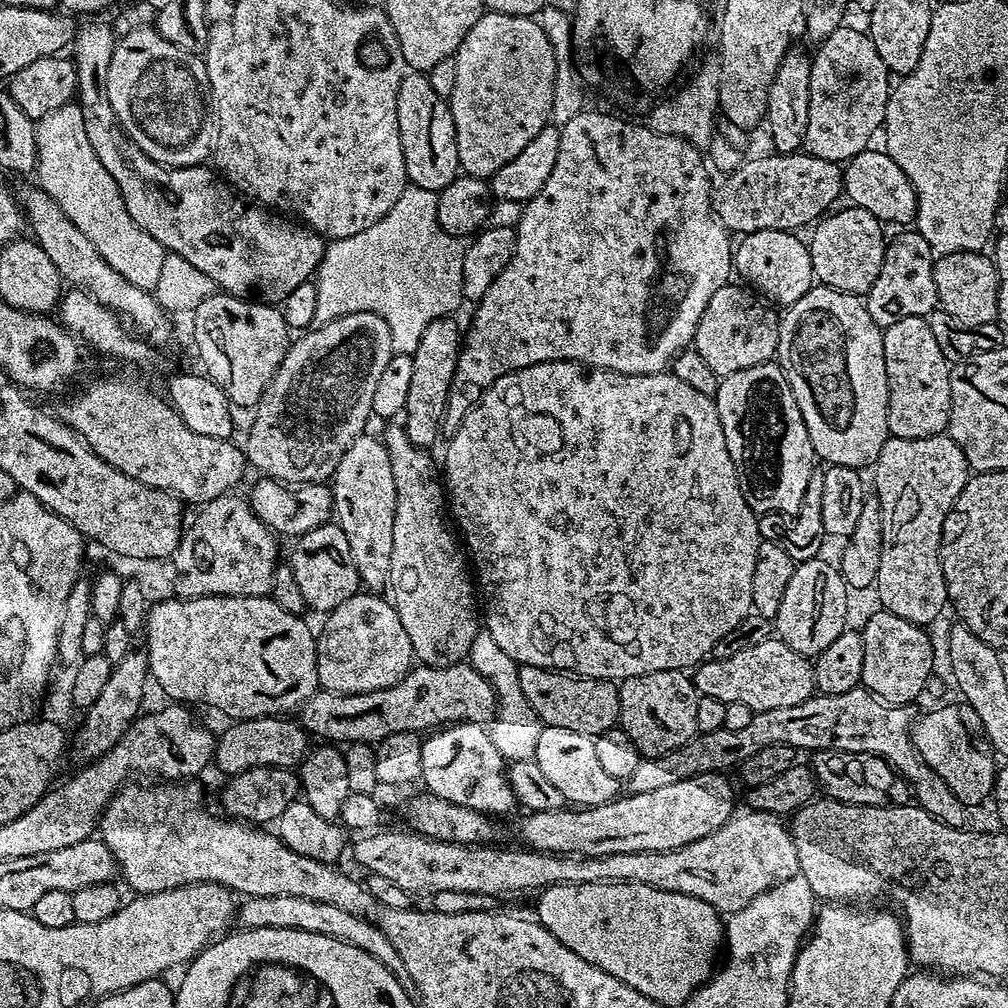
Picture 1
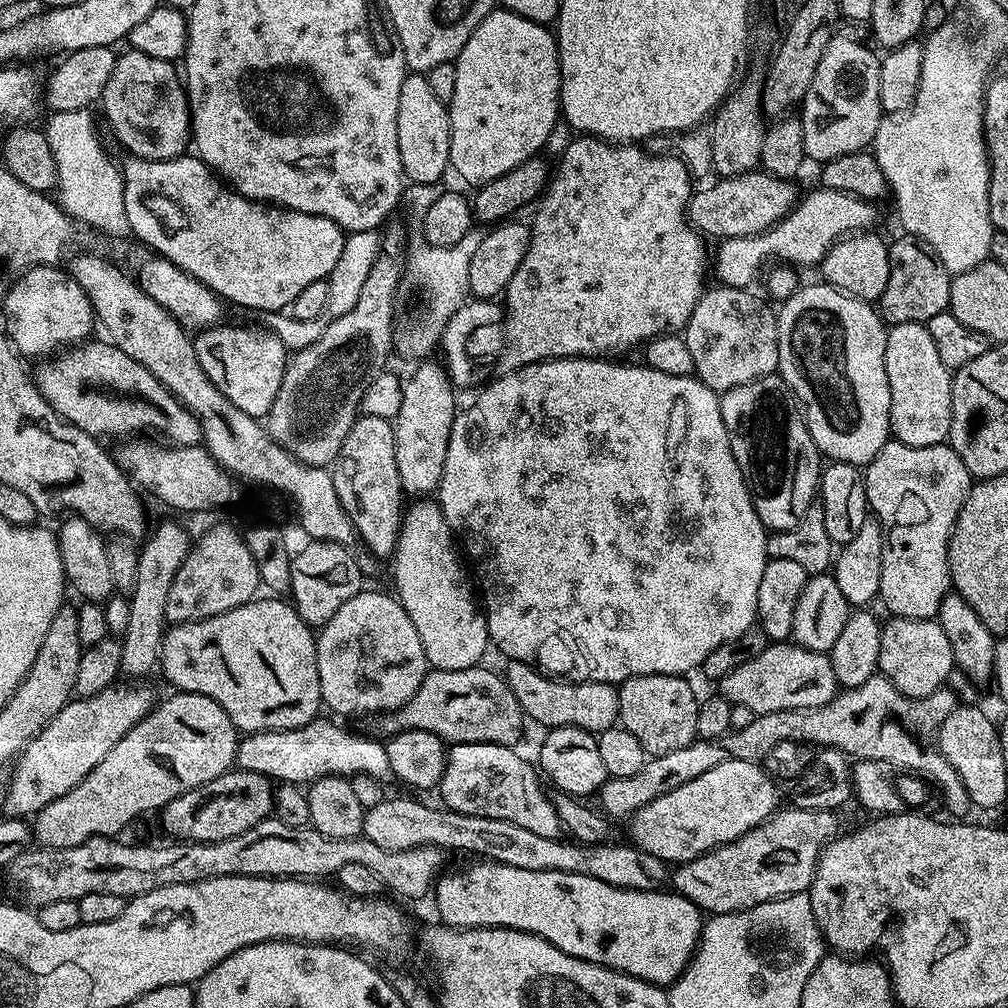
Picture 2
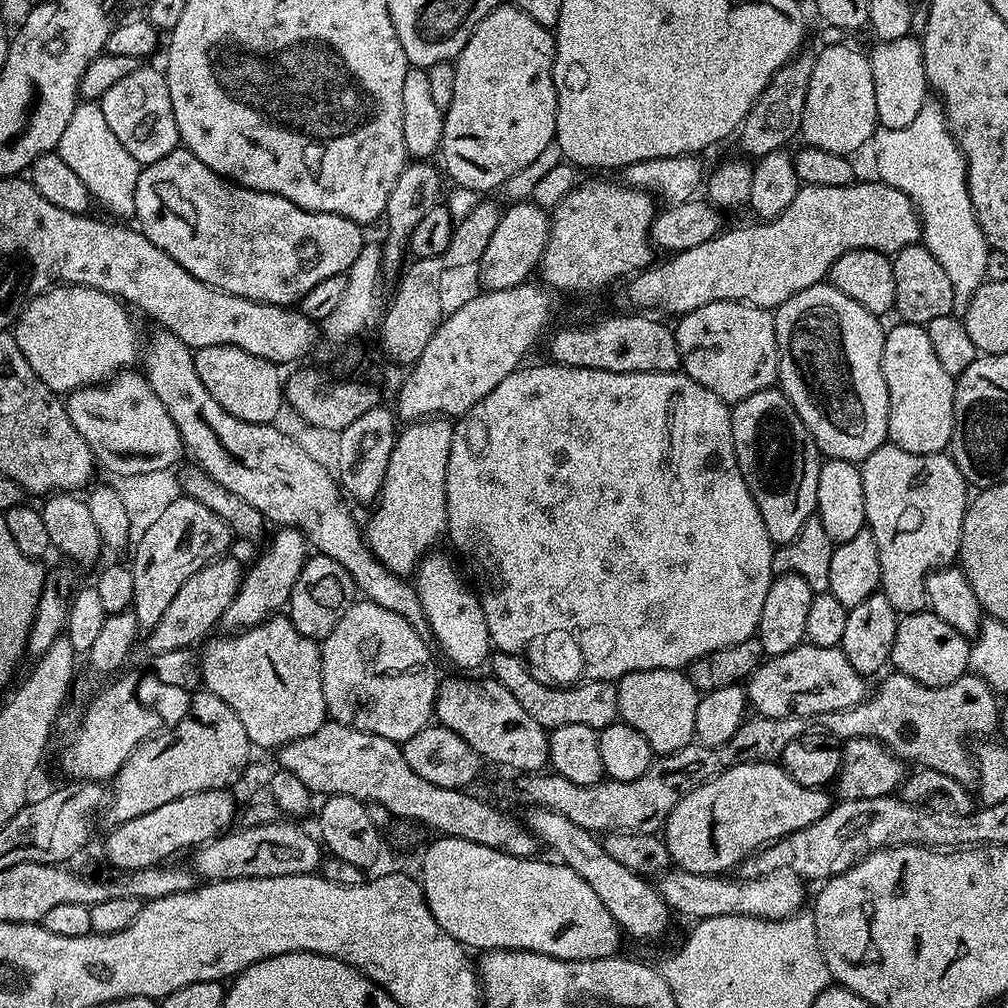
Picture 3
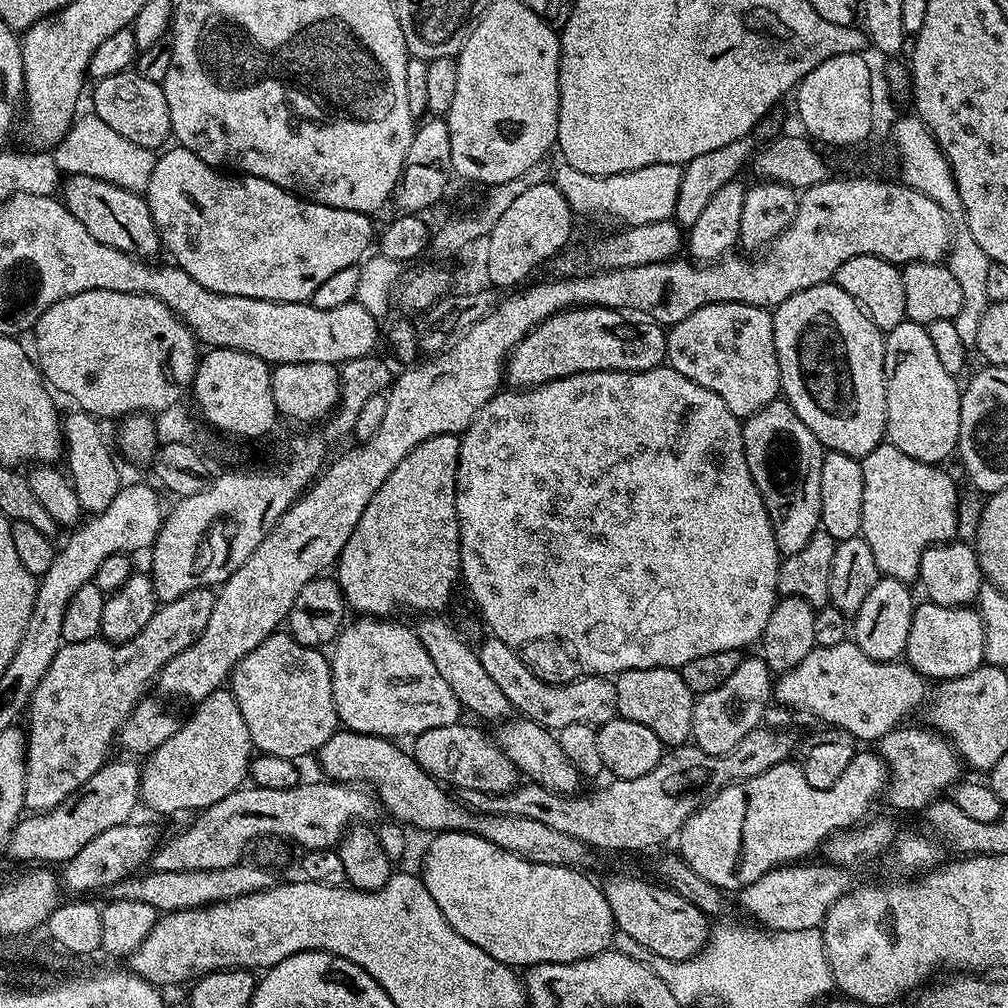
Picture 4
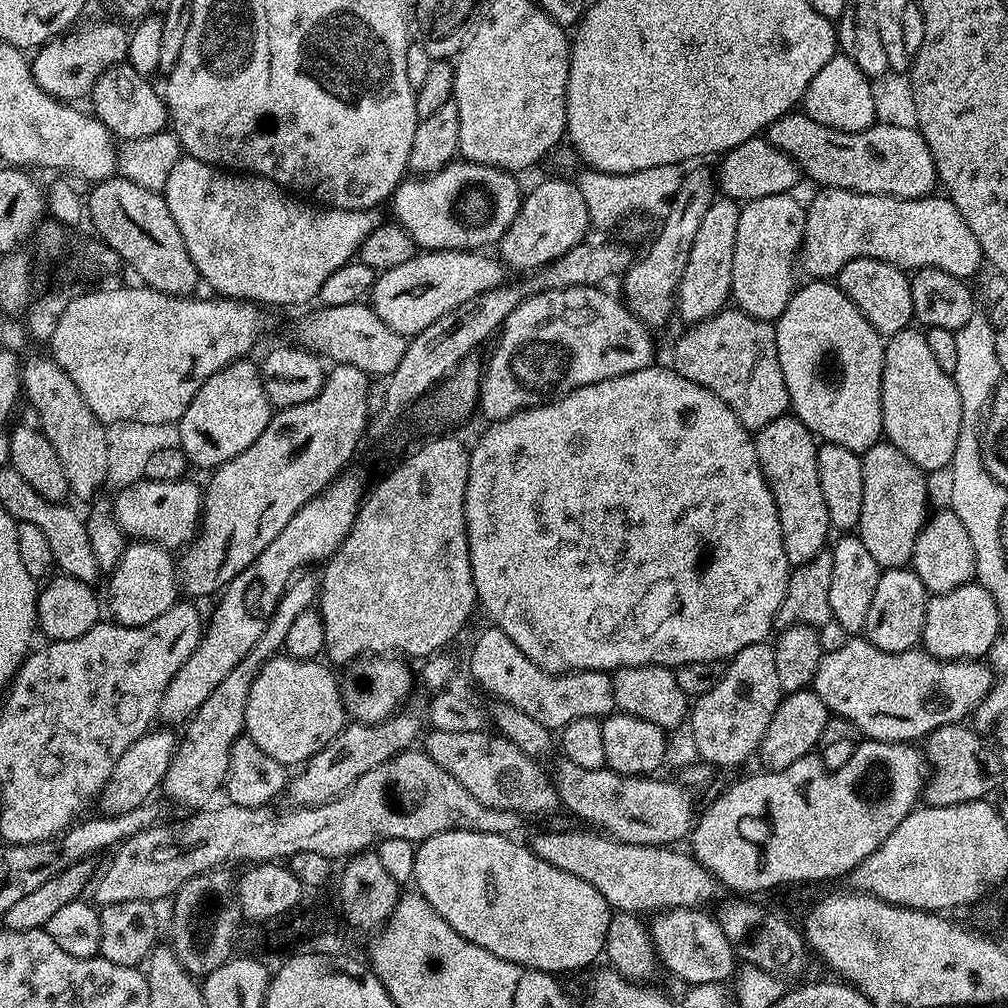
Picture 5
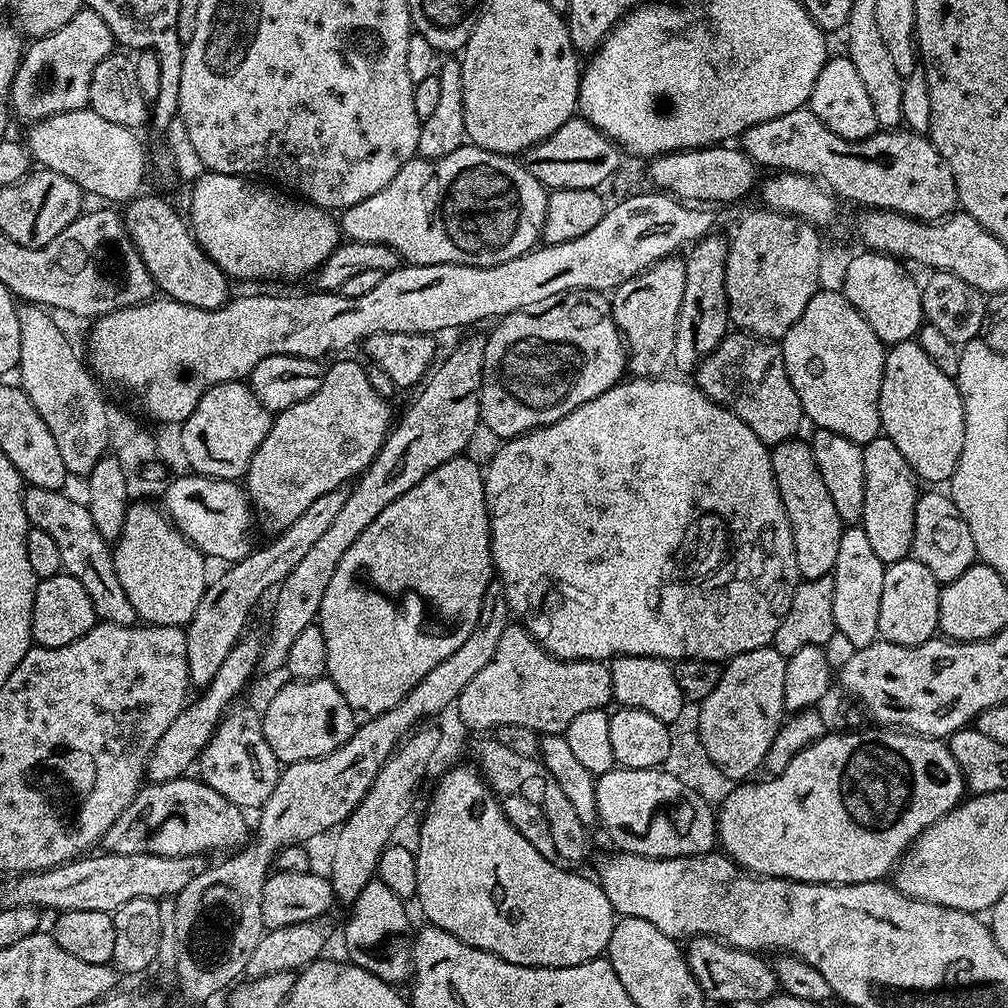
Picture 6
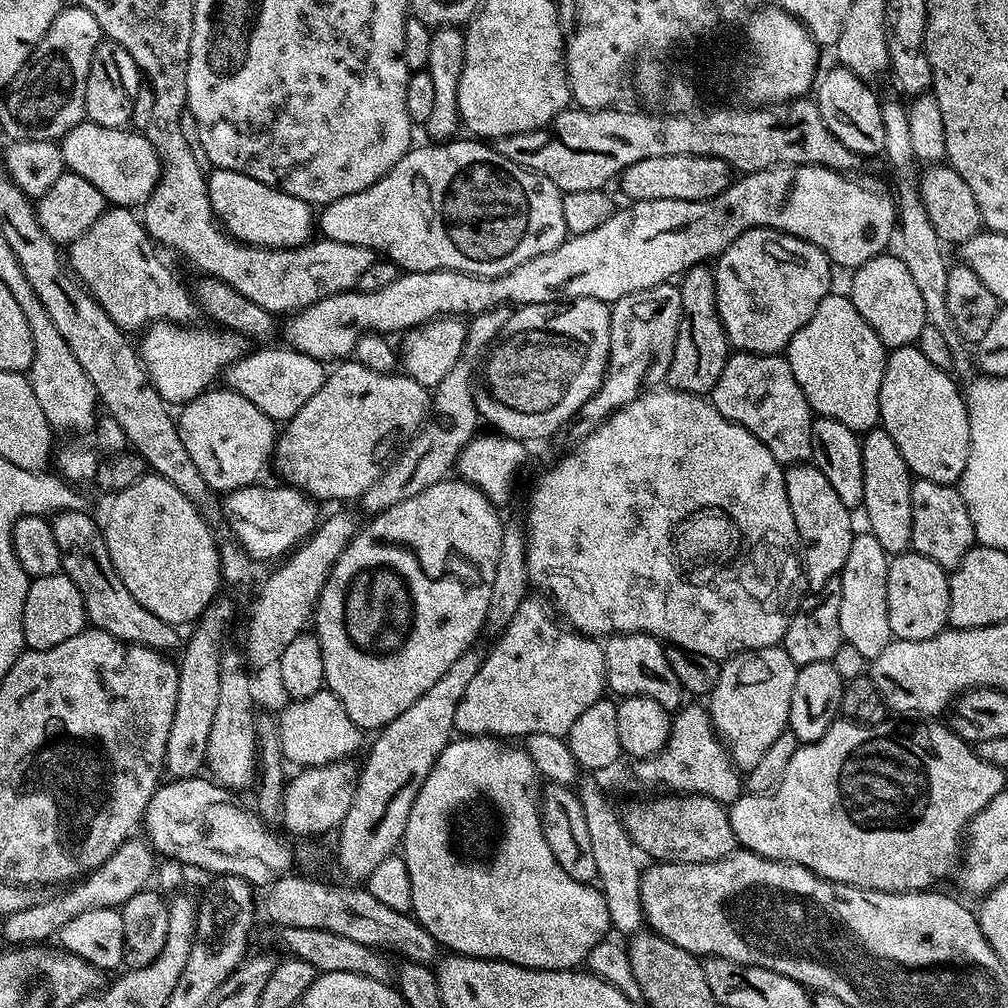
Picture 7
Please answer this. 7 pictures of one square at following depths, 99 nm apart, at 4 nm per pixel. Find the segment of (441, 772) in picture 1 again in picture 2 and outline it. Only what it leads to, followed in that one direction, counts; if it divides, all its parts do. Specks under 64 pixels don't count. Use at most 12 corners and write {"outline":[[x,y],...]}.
{"outline":[[451,745],[443,807],[562,836],[541,777],[511,745]]}

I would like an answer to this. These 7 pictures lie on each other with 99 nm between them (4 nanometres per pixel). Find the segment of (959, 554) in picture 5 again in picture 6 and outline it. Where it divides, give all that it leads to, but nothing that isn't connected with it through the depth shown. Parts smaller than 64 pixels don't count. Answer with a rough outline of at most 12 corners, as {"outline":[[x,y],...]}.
{"outline":[[917,495],[911,559],[941,586],[977,563],[951,495]]}

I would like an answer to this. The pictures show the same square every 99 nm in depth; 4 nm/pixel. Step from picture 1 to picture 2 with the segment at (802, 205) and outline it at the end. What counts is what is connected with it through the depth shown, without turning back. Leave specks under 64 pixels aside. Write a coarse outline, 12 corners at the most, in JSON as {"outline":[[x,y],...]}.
{"outline":[[726,176],[688,199],[705,237],[757,236],[798,202],[792,180]]}

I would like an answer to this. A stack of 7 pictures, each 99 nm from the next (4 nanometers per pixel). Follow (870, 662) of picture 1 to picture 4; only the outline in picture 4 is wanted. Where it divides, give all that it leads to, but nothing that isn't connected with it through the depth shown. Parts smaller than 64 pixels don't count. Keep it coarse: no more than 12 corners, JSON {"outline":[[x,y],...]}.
{"outline":[[975,607],[912,609],[903,659],[932,682],[985,663]]}

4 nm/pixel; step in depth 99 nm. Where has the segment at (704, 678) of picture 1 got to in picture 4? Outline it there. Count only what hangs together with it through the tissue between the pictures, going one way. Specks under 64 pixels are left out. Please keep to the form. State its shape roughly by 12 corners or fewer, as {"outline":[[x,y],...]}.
{"outline":[[851,642],[779,673],[775,703],[860,742],[929,692],[908,663]]}

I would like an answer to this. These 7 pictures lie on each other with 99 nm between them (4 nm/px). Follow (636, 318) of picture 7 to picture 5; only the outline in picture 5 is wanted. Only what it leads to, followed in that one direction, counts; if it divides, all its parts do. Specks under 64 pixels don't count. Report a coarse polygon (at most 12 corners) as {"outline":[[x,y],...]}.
{"outline":[[692,166],[652,245],[624,273],[622,299],[649,329],[674,316],[702,214],[718,196]]}

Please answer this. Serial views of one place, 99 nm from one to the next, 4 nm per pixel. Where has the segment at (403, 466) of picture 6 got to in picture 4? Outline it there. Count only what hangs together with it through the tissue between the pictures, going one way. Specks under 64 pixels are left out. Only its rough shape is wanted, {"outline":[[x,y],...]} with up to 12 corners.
{"outline":[[231,691],[140,769],[152,812],[192,812],[245,787],[254,756]]}

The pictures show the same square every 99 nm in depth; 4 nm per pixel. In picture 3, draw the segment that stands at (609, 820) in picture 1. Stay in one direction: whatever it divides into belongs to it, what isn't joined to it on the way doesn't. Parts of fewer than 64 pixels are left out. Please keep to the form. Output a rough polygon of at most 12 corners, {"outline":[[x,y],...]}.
{"outline":[[776,762],[690,790],[662,829],[668,859],[731,873],[818,822],[827,791]]}

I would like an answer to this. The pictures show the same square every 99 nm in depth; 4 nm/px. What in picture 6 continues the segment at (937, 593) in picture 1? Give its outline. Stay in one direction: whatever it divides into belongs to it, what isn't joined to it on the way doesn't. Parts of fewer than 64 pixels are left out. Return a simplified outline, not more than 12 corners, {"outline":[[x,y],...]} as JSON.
{"outline":[[886,435],[863,445],[862,527],[885,566],[914,538],[918,477]]}

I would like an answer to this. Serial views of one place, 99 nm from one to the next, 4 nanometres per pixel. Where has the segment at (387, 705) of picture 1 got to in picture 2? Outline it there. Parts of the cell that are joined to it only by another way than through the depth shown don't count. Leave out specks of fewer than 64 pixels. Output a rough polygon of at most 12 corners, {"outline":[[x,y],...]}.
{"outline":[[485,666],[432,670],[371,735],[515,745],[526,725]]}

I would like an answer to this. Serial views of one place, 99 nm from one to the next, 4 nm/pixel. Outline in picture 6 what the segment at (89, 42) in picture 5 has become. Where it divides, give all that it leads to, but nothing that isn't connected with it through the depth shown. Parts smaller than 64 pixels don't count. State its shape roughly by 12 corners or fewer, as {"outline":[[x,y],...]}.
{"outline":[[83,7],[27,45],[10,108],[27,122],[89,107],[113,55],[110,26]]}

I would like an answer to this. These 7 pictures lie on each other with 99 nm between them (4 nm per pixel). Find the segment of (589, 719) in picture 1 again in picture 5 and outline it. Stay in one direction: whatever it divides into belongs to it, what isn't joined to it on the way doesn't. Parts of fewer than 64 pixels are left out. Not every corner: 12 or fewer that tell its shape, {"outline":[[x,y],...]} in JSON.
{"outline":[[500,628],[468,668],[493,701],[559,730],[617,711],[607,672],[538,667]]}

